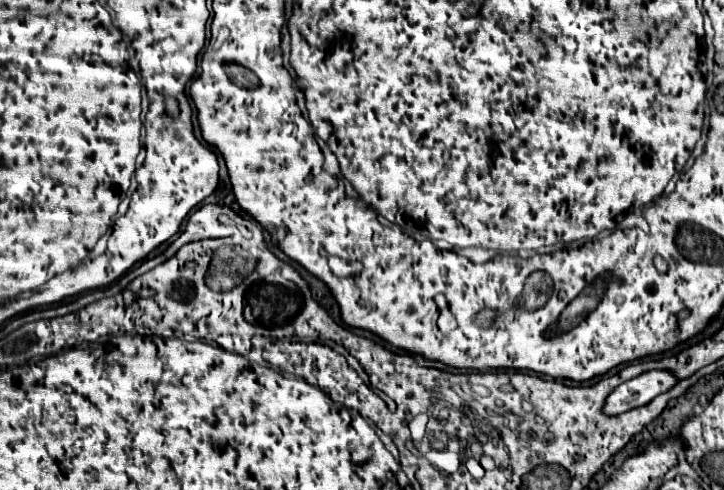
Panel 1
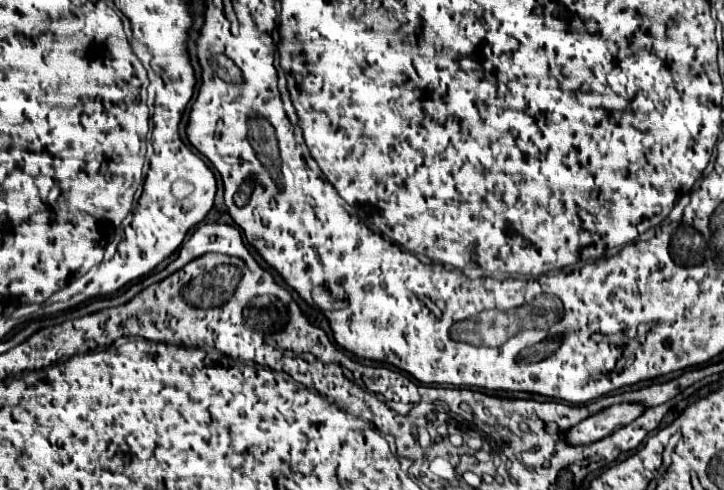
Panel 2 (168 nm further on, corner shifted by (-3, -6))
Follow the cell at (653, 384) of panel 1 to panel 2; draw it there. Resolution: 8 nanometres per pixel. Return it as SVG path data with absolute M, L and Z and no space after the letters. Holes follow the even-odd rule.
M631 401L611 405L611 407L595 413L595 415L583 419L573 429L569 429L569 433L567 433L569 443L585 445L585 443L599 441L599 439L619 431L621 427L629 425L637 417L641 417L645 413L645 409L647 407L643 403L631 403Z

